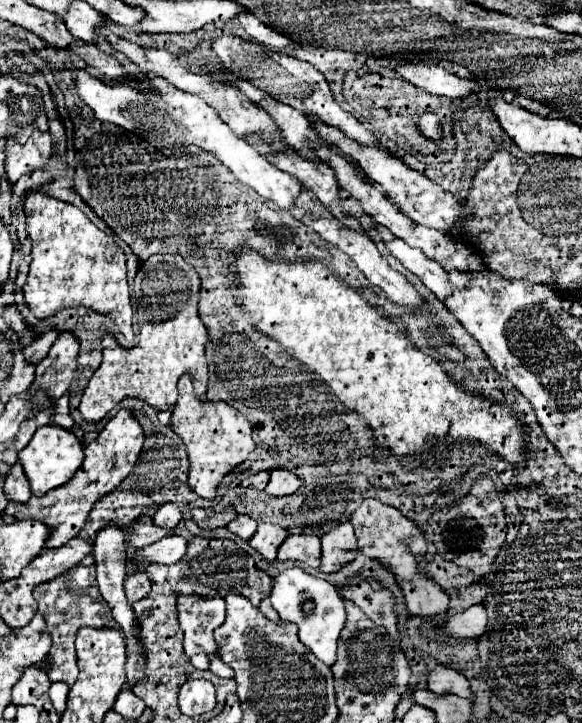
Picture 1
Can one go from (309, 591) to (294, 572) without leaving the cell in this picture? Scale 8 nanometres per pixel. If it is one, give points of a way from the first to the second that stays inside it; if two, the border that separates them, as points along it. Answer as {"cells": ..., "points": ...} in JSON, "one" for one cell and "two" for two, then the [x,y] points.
{"cells":"one","points":[[310,590]]}

